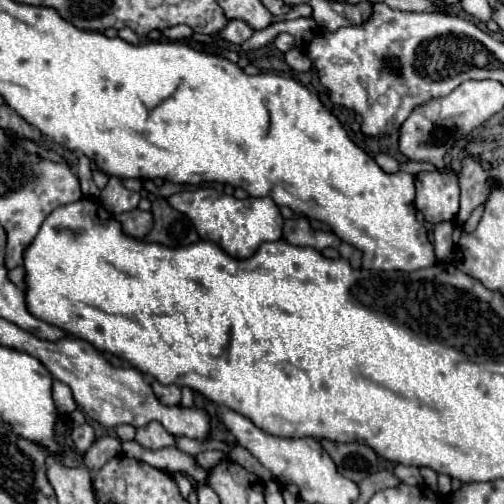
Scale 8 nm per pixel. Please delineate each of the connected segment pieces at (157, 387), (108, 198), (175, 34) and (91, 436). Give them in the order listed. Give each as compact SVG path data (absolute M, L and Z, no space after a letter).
M154 381L152 389L164 405L178 405L180 403L180 387L178 385L160 385L158 381Z
M110 177L108 185L102 189L100 193L100 201L102 205L114 213L114 215L120 215L120 213L126 213L126 211L132 211L138 207L138 201L140 201L140 193L136 191L128 191L118 177Z
M176 25L176 27L164 29L162 33L164 33L164 37L170 39L170 41L182 41L182 39L186 39L186 37L192 37L194 31L192 31L190 27L186 27L186 25Z
M90 423L78 425L78 427L74 427L74 429L70 431L70 439L74 441L74 445L76 445L76 449L78 449L80 453L86 453L86 451L90 449L90 445L94 443L94 439L96 439L94 427L92 427Z

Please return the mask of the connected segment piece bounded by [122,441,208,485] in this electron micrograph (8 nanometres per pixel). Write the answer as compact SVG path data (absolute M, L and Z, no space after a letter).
M126 441L126 443L122 443L122 451L124 451L124 455L144 461L152 467L158 467L158 469L164 469L170 473L184 473L184 475L192 477L198 485L206 483L206 479L208 479L208 469L200 467L194 455L182 453L176 447L164 447L164 449L152 451L152 449L140 447L136 441Z

